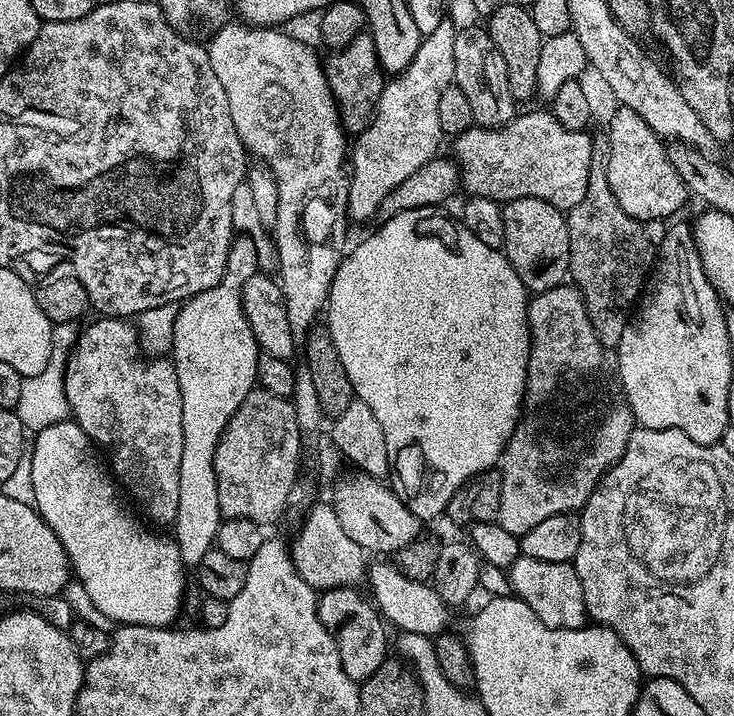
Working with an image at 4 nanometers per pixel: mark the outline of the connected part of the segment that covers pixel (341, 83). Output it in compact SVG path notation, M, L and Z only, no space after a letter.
M367 30L358 33L345 48L337 48L329 56L332 57L326 60L324 73L340 112L340 122L349 133L358 134L366 130L376 115L376 104L386 83L386 73L380 67L372 33Z

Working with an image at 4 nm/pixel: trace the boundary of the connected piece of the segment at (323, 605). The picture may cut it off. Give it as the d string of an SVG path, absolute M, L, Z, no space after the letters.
M356 586L325 588L319 593L316 602L318 618L322 622L322 626L326 626L326 630L335 635L338 654L342 658L342 670L346 670L346 674L350 674L350 678L357 682L370 678L370 674L374 674L374 670L378 670L378 666L382 666L382 662L389 659L390 656L388 636L384 633L384 628L386 629L385 621L382 619L375 603L365 593L364 597L360 591L361 589Z

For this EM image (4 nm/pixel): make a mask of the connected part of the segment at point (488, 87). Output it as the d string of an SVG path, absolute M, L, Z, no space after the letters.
M487 27L463 28L454 38L453 81L470 102L470 114L481 128L501 128L518 115L518 102L510 94L510 78L506 78L506 62L498 54L498 46L490 38Z

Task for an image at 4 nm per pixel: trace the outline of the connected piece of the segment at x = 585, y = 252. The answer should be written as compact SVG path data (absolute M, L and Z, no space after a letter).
M600 134L600 137L597 135L593 139L590 182L586 182L586 194L578 206L567 209L566 217L571 283L582 294L586 314L605 349L615 349L622 338L622 330L626 330L628 325L630 309L639 301L653 271L654 245L646 238L643 223L630 218L630 214L618 206L614 190L610 190L607 135Z

